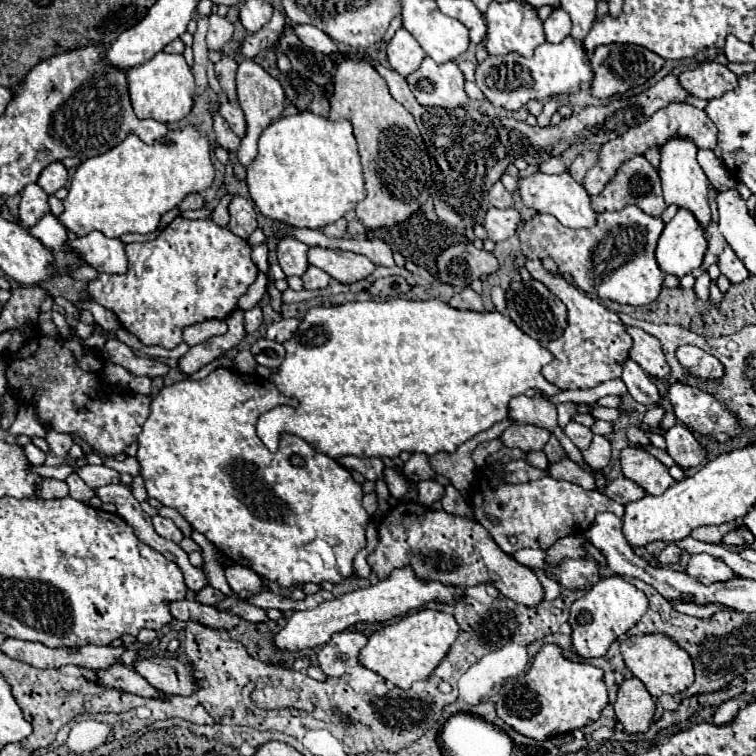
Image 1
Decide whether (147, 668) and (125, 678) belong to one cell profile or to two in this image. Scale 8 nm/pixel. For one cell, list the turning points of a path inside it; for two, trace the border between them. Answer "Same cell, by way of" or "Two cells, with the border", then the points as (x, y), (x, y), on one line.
Two cells, with the border (132, 668), (145, 681), (148, 681), (165, 695)

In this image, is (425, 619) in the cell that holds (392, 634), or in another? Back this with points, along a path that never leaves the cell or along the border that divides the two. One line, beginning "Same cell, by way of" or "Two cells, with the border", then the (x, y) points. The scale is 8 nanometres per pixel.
Same cell, by way of (401, 630)

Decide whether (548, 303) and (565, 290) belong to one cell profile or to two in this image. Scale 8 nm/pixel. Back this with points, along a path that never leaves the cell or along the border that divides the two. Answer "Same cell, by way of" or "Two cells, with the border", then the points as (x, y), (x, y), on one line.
Two cells, with the border (533, 279), (544, 283), (567, 308), (567, 328), (563, 331), (563, 336), (546, 346)

